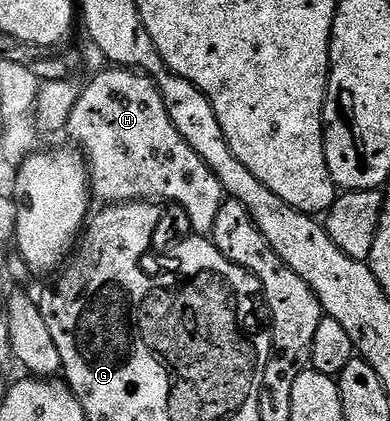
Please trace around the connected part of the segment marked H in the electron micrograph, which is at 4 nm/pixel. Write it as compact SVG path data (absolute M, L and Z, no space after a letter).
M106 67L95 72L91 81L81 86L65 132L80 150L89 168L89 183L93 196L102 203L121 203L123 201L152 201L163 203L171 201L186 212L195 234L213 234L216 215L224 200L221 181L208 168L202 153L194 150L189 140L176 127L170 118L168 107L164 107L162 92L153 77L132 69Z

